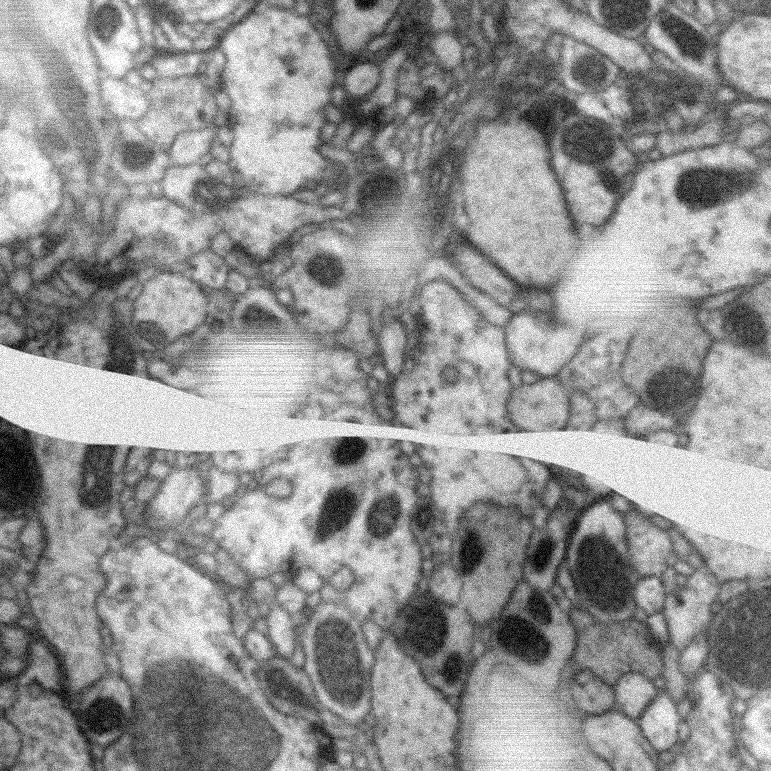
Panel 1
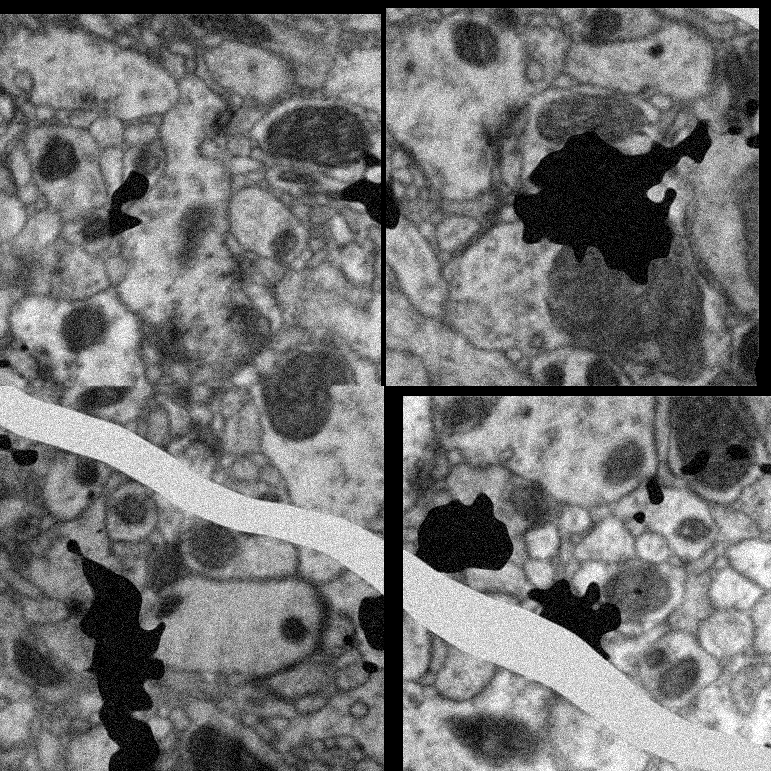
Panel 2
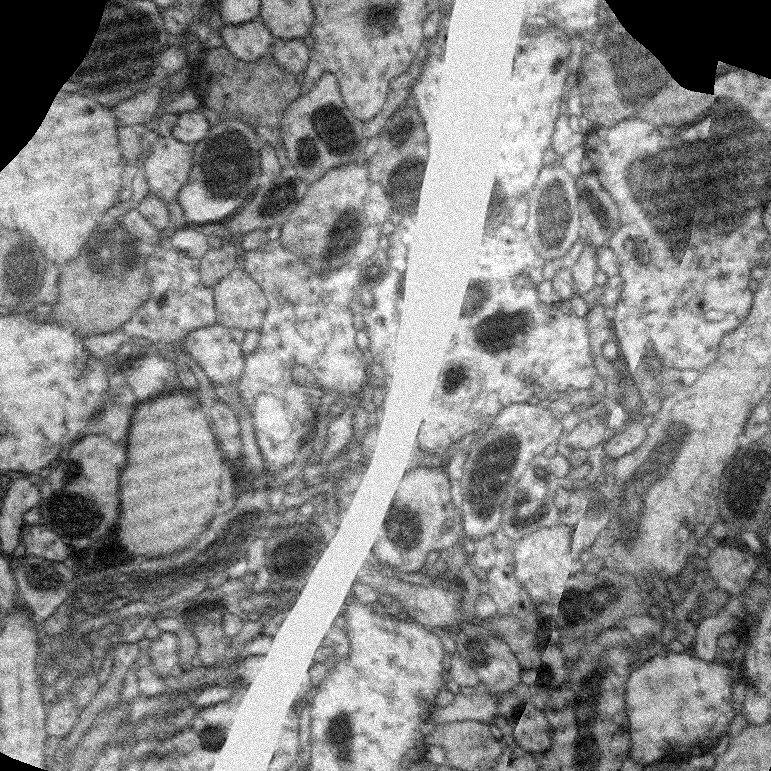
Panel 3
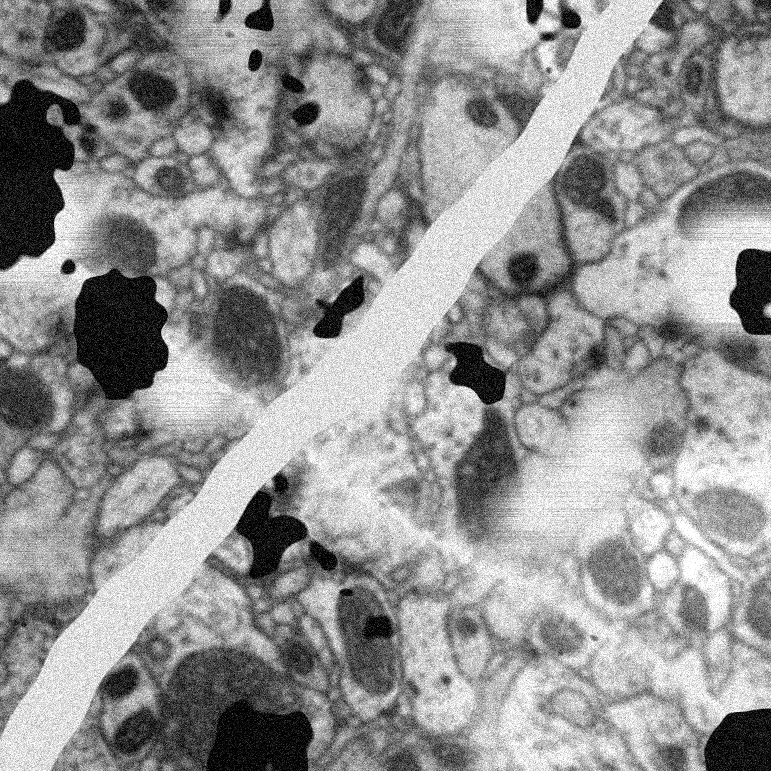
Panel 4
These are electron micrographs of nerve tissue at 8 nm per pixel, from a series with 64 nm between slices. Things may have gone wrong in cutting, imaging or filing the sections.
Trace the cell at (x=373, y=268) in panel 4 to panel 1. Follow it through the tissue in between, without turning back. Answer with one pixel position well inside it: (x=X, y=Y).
(x=464, y=429)

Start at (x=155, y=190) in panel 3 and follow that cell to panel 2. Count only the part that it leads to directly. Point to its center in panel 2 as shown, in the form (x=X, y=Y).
(x=613, y=541)

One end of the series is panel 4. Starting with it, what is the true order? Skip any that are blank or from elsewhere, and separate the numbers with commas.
4, 2, 1, 3

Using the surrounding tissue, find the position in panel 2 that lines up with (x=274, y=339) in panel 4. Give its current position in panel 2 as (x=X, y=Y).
(x=328, y=107)

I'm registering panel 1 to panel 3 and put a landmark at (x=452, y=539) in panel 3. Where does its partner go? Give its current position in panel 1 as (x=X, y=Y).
(x=274, y=285)

